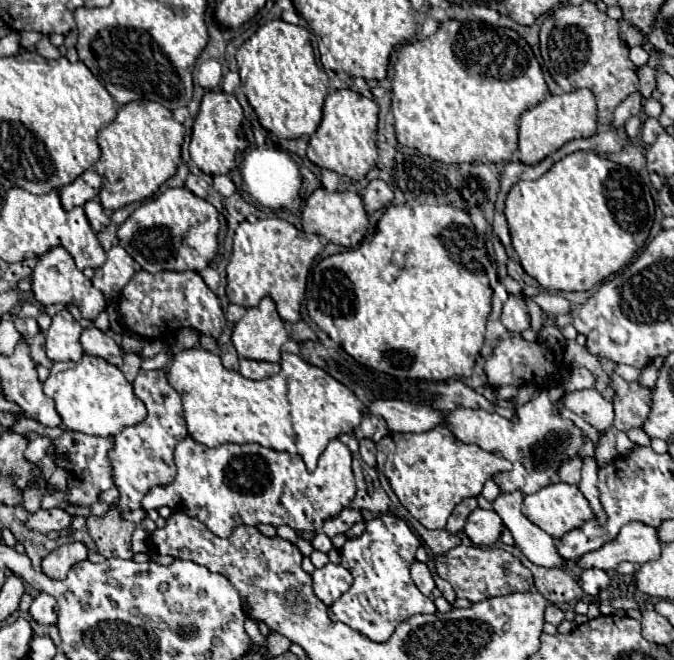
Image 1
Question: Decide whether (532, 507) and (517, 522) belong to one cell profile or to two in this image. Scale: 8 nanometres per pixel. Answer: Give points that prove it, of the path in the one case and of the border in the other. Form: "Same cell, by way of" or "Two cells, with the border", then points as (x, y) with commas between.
Two cells, with the border (524, 495), (522, 504), (523, 515), (531, 523), (538, 525), (545, 533), (548, 533), (556, 540)

